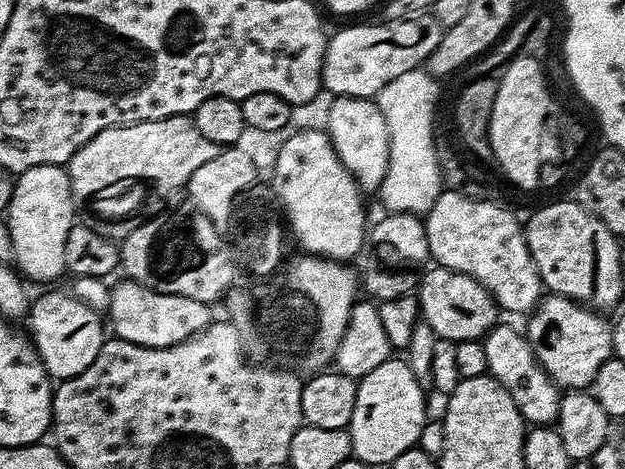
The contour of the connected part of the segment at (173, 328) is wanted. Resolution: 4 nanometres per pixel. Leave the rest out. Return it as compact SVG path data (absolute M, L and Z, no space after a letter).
M121 280L122 282L113 283L110 292L110 304L108 307L108 315L110 314L110 322L108 318L108 326L112 331L113 337L123 338L125 342L131 342L137 346L147 346L148 348L168 348L175 346L181 342L187 342L193 338L195 334L199 334L201 330L207 329L211 325L210 318L211 307L200 300L192 300L188 296L172 296L164 292L156 292L152 288L143 286L141 282L132 282L129 280Z

